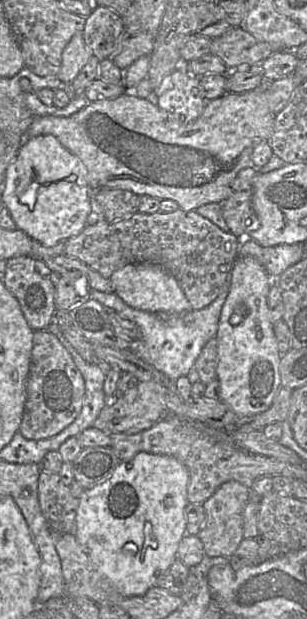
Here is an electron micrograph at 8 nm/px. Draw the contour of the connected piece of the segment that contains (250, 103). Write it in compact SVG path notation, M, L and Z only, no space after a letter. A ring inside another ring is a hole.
M264 85L260 87L245 91L245 92L227 92L224 95L208 100L204 106L202 114L195 120L185 125L180 125L176 121L171 121L167 118L166 114L163 113L160 108L150 102L147 98L140 98L134 95L131 91L126 91L124 94L111 99L103 99L95 102L89 102L87 106L79 110L78 112L67 116L37 116L33 119L30 126L24 133L24 140L26 138L32 138L39 135L53 135L58 141L71 153L77 156L82 162L86 174L87 181L91 188L91 191L98 189L123 189L129 190L139 196L149 195L156 197L159 200L171 199L177 202L179 207L184 211L196 210L198 207L208 203L220 203L230 197L233 193L231 184L238 172L241 169L254 166L252 162L252 153L254 148L262 141L268 141L270 144L270 138L273 133L273 126L276 114L274 114L267 103L264 94Z

